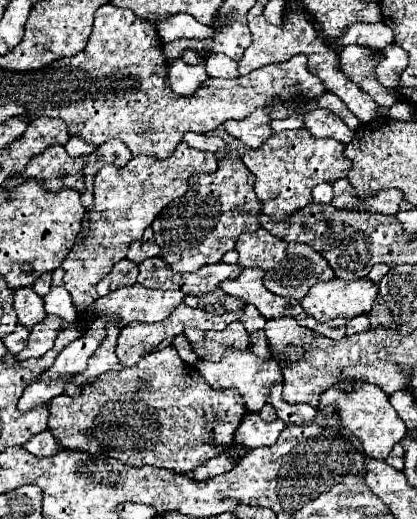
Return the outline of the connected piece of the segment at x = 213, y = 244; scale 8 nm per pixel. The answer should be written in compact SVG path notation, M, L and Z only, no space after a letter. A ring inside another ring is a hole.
M232 150L218 162L214 174L190 178L188 192L170 202L152 222L154 242L162 248L162 258L172 272L194 272L208 264L218 264L222 256L234 248L236 238L244 232L256 232L262 202L254 194L254 176Z

